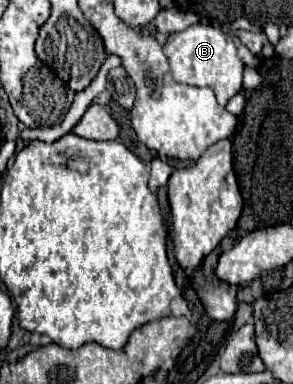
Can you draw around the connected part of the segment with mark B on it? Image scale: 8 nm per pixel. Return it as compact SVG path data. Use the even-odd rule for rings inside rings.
M194 24L182 32L170 34L164 44L164 54L170 64L170 74L176 82L190 86L210 86L220 106L226 106L226 102L242 90L244 64L236 54L236 46L226 32L210 24Z

